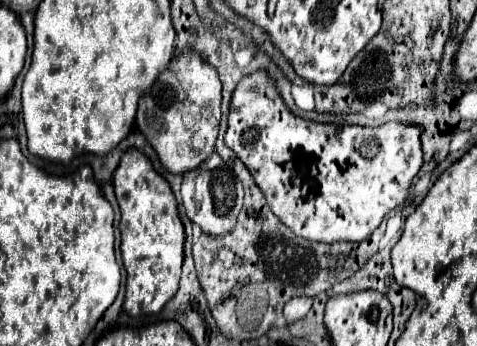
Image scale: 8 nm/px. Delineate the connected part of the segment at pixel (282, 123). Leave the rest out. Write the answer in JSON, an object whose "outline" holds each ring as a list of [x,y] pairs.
{"outline":[[[255,71],[241,79],[233,93],[225,143],[247,165],[253,179],[263,189],[273,213],[289,225],[295,235],[309,241],[325,241],[331,239],[331,235],[369,235],[391,209],[407,199],[411,181],[423,165],[419,135],[419,127],[401,123],[361,127],[307,121],[287,109],[281,95],[277,95],[275,83],[265,71]]]}

